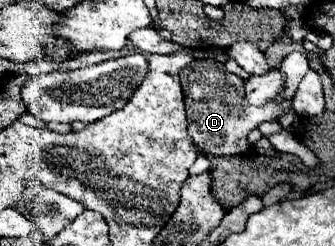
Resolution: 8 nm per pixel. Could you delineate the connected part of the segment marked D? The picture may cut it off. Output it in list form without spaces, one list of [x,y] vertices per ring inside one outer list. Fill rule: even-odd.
[[[290,52],[282,62],[282,72],[286,74],[286,92],[280,100],[274,104],[266,104],[262,108],[252,106],[244,96],[244,84],[240,76],[234,76],[226,70],[224,62],[216,62],[214,58],[204,60],[192,60],[182,70],[182,86],[184,86],[184,98],[186,98],[186,116],[188,116],[188,136],[196,144],[200,152],[206,152],[210,156],[236,156],[246,152],[251,145],[248,142],[248,133],[258,124],[266,120],[276,120],[284,110],[290,110],[290,100],[308,72],[308,54],[306,52]]]

